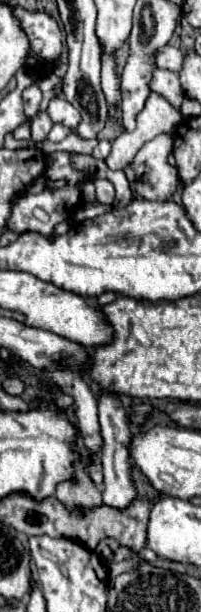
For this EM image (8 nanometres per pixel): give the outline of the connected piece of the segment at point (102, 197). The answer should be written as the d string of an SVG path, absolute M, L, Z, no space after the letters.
M95 181L95 199L99 205L111 205L113 199L115 199L115 189L109 181Z

